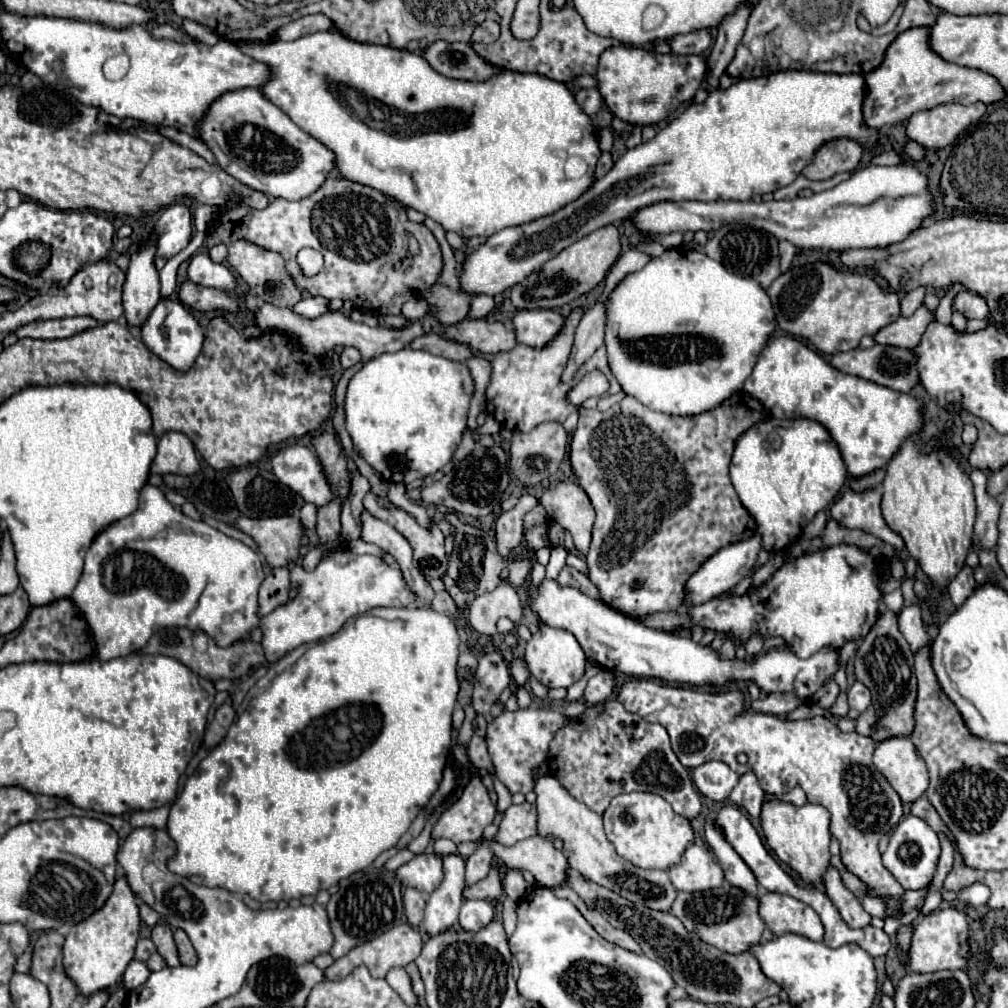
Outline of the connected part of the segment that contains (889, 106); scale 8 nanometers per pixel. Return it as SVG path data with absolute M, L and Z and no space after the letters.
M909 28L897 36L885 52L885 60L873 72L865 74L867 94L863 100L863 124L873 130L895 126L911 118L919 110L929 110L939 104L957 102L999 102L1005 92L1001 84L987 72L949 64L929 48L929 28Z

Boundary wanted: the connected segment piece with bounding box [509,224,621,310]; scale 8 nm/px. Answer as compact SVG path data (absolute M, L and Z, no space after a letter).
M605 226L601 230L595 230L587 234L585 238L577 240L569 248L561 250L553 260L547 260L539 272L529 274L523 282L515 284L509 290L509 298L517 310L533 310L533 308L561 308L579 296L591 292L595 286L599 286L609 268L617 262L621 254L621 242L619 242L619 230L615 226Z

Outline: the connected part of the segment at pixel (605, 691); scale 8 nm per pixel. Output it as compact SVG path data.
M601 670L597 676L589 678L585 688L585 700L589 704L601 704L613 694L613 674L609 670Z

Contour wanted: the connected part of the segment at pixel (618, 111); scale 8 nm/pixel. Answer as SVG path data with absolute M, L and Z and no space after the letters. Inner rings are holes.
M619 44L619 46L607 48L599 56L599 68L597 68L595 80L597 80L597 90L605 102L603 108L609 110L613 116L621 118L623 122L643 128L643 126L655 126L655 124L667 120L683 102L693 102L705 76L707 76L707 58L703 58L703 56L659 54L659 58L657 58L653 52L647 52L643 48Z

